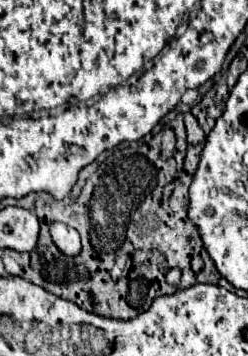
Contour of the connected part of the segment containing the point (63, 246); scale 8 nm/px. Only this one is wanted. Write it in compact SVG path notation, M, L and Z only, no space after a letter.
M51 222L49 232L51 232L51 238L57 244L57 248L67 258L73 258L73 256L81 254L81 238L79 238L79 232L75 228L71 228L63 222Z

